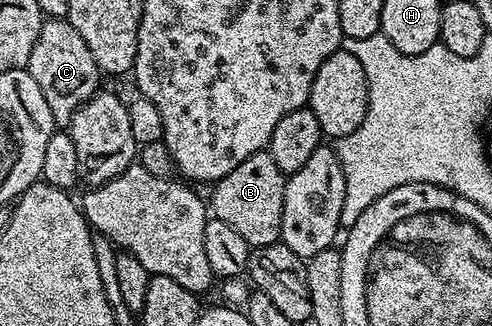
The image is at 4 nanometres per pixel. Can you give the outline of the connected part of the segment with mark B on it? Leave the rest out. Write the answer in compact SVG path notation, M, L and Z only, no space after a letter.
M263 151L256 155L248 155L248 159L244 159L244 163L240 163L240 167L232 167L232 171L228 171L228 175L224 175L219 181L213 182L212 188L214 189L210 193L210 209L212 217L216 220L220 220L223 223L228 223L229 227L237 232L244 239L245 243L249 247L259 249L265 245L271 245L280 240L282 236L282 220L284 219L284 191L286 190L286 178L287 174L280 171L280 167L276 167L275 161L272 159L272 155L269 151Z

